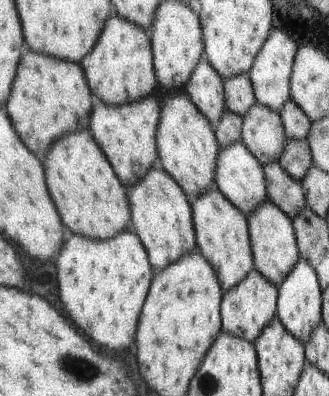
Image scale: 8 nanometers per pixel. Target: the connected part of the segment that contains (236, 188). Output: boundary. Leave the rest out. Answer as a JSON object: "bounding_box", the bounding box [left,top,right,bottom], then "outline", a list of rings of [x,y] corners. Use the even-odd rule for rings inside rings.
{"bounding_box":[216,142,268,215],"outline":[[[243,142],[219,152],[216,187],[247,215],[268,200],[265,170]]]}

